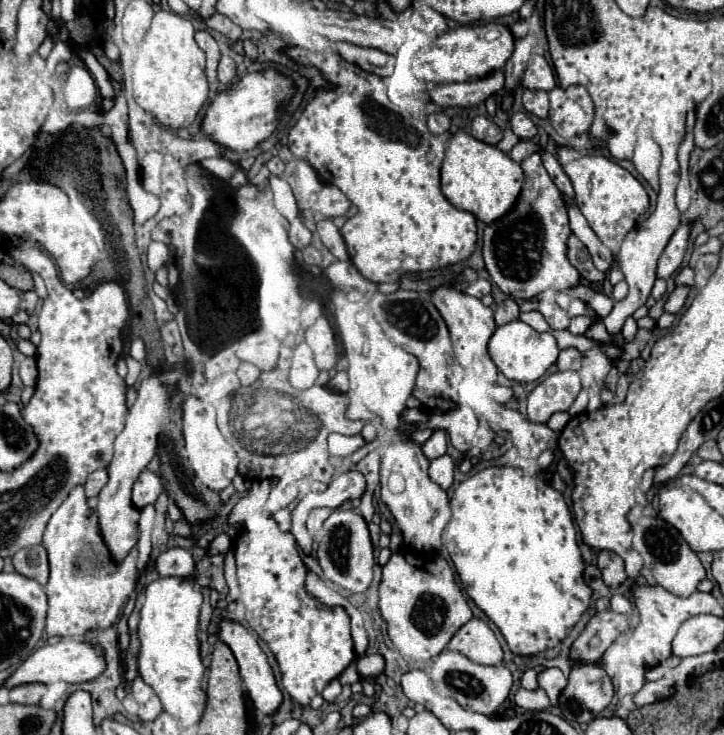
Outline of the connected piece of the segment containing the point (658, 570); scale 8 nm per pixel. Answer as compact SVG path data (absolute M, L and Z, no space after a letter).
M640 517L632 525L634 529L634 541L632 547L644 557L646 567L650 567L654 579L658 585L662 585L666 591L678 597L688 597L696 591L698 583L706 579L706 571L698 559L698 555L688 547L684 537L664 519L660 517Z

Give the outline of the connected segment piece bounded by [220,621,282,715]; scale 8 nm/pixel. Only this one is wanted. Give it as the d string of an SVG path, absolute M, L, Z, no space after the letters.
M222 621L220 623L220 639L232 649L238 667L240 667L240 677L244 681L246 693L255 709L264 715L274 715L274 711L278 711L278 707L282 705L282 691L276 687L276 677L272 673L272 667L268 663L266 653L260 649L256 637L242 627L240 623L234 621Z

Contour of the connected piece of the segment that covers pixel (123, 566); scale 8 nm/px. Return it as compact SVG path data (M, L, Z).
M78 485L72 489L68 499L58 507L58 511L50 517L46 531L44 531L44 549L48 551L50 559L50 577L52 581L60 581L60 587L72 589L68 585L66 575L76 575L74 581L78 581L78 575L86 575L86 585L92 585L88 599L76 599L74 601L62 601L62 609L66 603L70 603L68 609L92 609L92 615L96 619L46 619L46 635L48 637L84 637L90 629L106 629L112 627L120 615L122 603L130 597L130 593L136 587L136 559L138 559L138 549L134 547L122 563L114 561L102 533L98 531L98 515L88 507L88 499L84 495L84 487Z

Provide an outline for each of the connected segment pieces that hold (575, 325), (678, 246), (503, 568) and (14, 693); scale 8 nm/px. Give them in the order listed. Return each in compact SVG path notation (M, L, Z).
M582 315L582 317L574 317L568 331L572 335L584 335L596 321L600 321L600 317L590 317L590 315Z
M682 223L676 233L672 235L672 239L668 241L664 253L660 255L658 261L658 277L660 279L668 279L672 273L676 273L684 261L684 253L688 247L688 237L690 237L690 223Z
M488 467L462 481L450 499L452 519L442 533L450 559L468 597L500 629L512 653L528 657L556 647L566 631L588 611L592 589L584 581L584 559L576 541L576 526L564 497L540 477L528 477L514 467Z
M26 683L10 689L10 701L22 703L22 705L36 705L40 703L42 695L46 693L46 685L42 683Z

